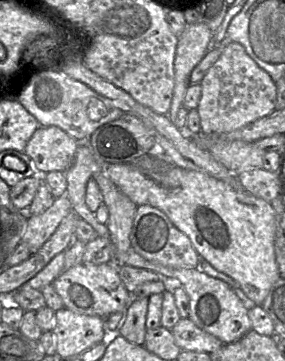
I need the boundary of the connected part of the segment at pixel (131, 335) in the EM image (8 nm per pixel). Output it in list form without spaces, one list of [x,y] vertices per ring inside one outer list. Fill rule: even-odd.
[[[149,297],[133,298],[119,327],[120,335],[129,342],[144,345]]]

